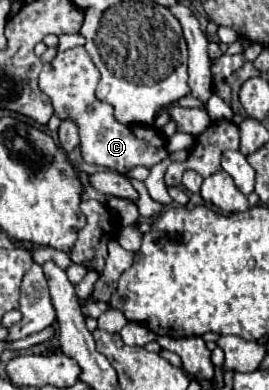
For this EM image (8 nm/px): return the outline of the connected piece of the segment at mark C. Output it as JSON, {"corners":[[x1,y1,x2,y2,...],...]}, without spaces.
{"corners":[[83,46,59,52,53,62,45,64,39,74,41,90,51,98,55,114,63,118,71,118,75,126,79,126,81,138,81,156,85,162,115,170,119,174,127,174,135,166,153,168,155,164,163,162,169,152,165,148,167,140,155,126,139,126,139,124,121,124,113,116,113,106,99,102,95,98,95,88,99,82,99,70,91,62,89,54]]}

